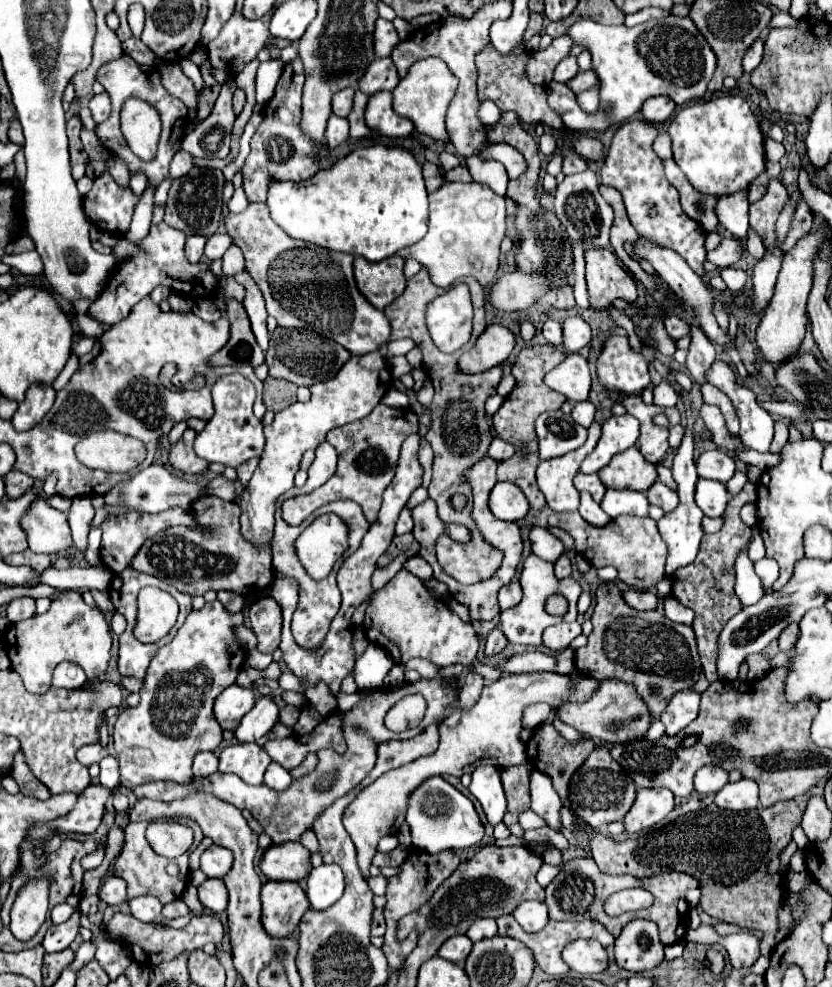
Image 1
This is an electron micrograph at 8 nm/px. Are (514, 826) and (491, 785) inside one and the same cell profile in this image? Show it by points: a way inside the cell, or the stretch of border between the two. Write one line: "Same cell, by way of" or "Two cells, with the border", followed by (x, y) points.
Two cells, with the border (501, 768), (500, 775), (502, 785), (505, 791), (505, 796), (507, 799), (507, 811), (503, 822)

